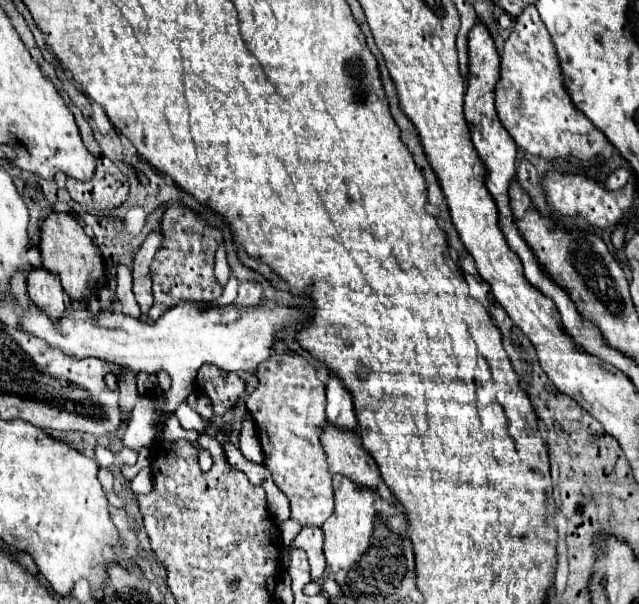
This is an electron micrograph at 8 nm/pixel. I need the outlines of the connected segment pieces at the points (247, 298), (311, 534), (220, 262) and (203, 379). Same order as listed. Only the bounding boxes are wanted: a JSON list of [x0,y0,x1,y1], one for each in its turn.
[[233,282,264,306],[292,528,326,580],[216,246,230,286],[196,364,244,414]]

